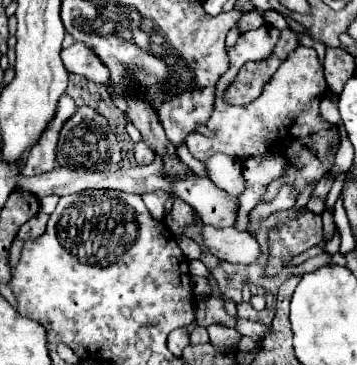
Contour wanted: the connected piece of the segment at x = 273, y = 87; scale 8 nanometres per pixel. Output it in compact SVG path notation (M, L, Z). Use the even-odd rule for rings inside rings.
M267 25L239 35L237 45L233 49L229 49L231 67L217 83L217 101L215 101L213 115L207 123L207 127L213 131L215 139L201 139L201 135L195 135L195 133L187 137L187 147L191 151L191 155L199 161L207 161L213 153L225 153L225 155L231 155L237 159L265 155L265 153L283 155L283 159L289 163L289 173L285 179L279 179L269 187L269 191L265 195L267 201L275 199L275 195L283 183L293 183L297 193L301 193L305 189L305 185L317 183L325 173L331 171L333 159L335 159L335 153L339 147L339 129L335 125L323 121L323 117L319 115L319 103L327 95L327 83L323 77L323 67L319 63L317 51L313 47L297 47L293 53L289 53L289 57L281 63L281 67L275 71L275 75L265 83L263 93L257 99L253 99L249 105L235 107L225 101L225 85L233 83L233 77L237 77L241 65L245 65L247 61L267 59L275 49L277 39L279 37L269 35ZM269 133L275 133L275 137L277 137L277 141L273 145L267 143ZM293 159L299 161L299 169L293 167L293 163L291 163Z

